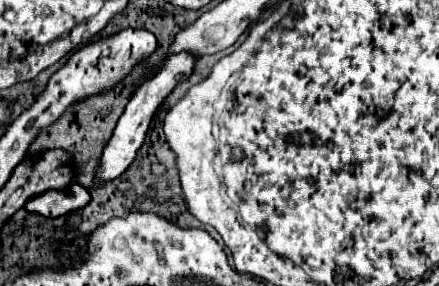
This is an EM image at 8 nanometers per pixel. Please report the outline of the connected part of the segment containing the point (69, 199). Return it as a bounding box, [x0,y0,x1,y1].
[25,183,91,217]

